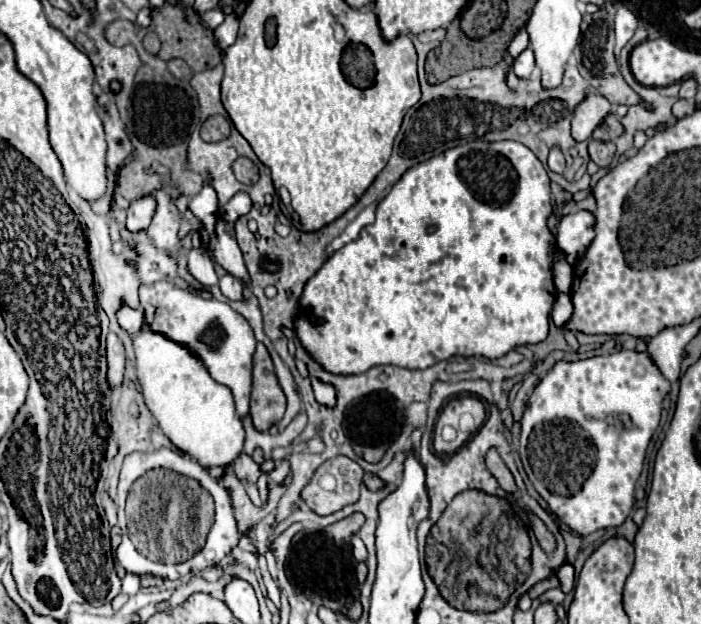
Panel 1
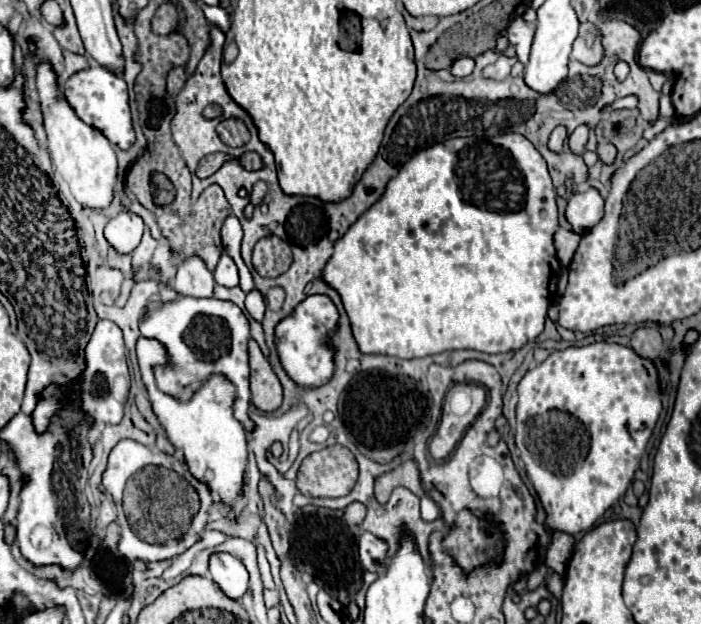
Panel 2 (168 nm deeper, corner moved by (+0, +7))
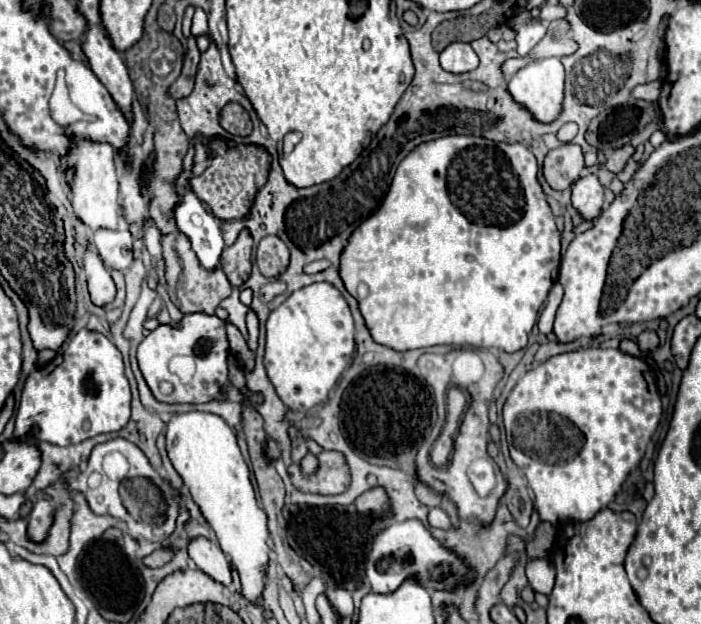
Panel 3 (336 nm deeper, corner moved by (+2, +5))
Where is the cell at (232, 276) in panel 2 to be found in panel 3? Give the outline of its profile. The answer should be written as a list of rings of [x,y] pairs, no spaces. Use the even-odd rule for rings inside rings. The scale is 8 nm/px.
[[[181,191],[181,203],[175,209],[175,219],[179,231],[189,237],[201,265],[207,271],[221,267],[221,253],[225,243],[217,219],[205,211],[205,205],[197,199],[197,195],[191,191]]]

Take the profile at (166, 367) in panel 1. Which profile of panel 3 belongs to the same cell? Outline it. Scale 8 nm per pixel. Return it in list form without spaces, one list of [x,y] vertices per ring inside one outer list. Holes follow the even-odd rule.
[[[191,411],[175,413],[167,423],[167,453],[199,505],[203,517],[215,531],[221,549],[229,555],[231,565],[239,571],[243,597],[255,601],[261,597],[265,585],[265,567],[269,561],[269,533],[267,517],[257,505],[255,491],[249,479],[247,463],[237,445],[235,431],[215,413]]]

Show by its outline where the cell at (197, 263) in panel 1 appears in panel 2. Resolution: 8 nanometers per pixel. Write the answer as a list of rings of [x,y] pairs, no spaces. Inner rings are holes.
[[[189,257],[185,259],[177,275],[171,283],[171,289],[177,291],[177,295],[187,295],[187,297],[213,297],[213,287],[215,279],[213,273],[207,271],[203,261],[199,257]]]

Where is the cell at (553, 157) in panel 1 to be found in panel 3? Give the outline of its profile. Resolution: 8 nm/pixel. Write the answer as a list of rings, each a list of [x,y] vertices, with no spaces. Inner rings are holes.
[[[565,123],[565,125],[557,131],[557,139],[559,139],[561,143],[569,143],[575,135],[577,135],[577,125],[575,125],[575,123]]]

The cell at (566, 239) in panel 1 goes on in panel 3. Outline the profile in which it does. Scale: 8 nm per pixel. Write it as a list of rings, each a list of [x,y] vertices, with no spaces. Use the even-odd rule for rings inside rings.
[[[585,175],[573,185],[573,197],[571,197],[573,209],[589,221],[595,221],[603,211],[603,187],[597,181],[595,175]]]

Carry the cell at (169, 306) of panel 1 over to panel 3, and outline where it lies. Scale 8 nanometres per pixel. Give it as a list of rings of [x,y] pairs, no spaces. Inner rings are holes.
[[[185,313],[179,323],[161,323],[157,329],[149,331],[149,335],[139,343],[137,359],[139,369],[153,391],[155,399],[163,403],[209,403],[223,397],[223,387],[229,385],[229,339],[227,339],[227,321],[217,315],[205,313]],[[175,355],[189,355],[195,359],[195,375],[191,383],[181,383],[177,375],[169,371],[169,361]],[[161,381],[169,381],[173,385],[171,395],[163,395],[159,389]]]

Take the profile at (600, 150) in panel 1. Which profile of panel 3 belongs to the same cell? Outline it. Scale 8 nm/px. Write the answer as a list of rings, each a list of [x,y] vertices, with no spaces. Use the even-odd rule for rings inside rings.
[[[625,145],[625,147],[619,147],[617,151],[613,151],[609,157],[607,157],[607,161],[605,161],[605,167],[609,169],[609,171],[613,171],[613,173],[619,173],[623,167],[625,167],[625,163],[627,163],[627,159],[633,155],[633,147],[631,145]]]

